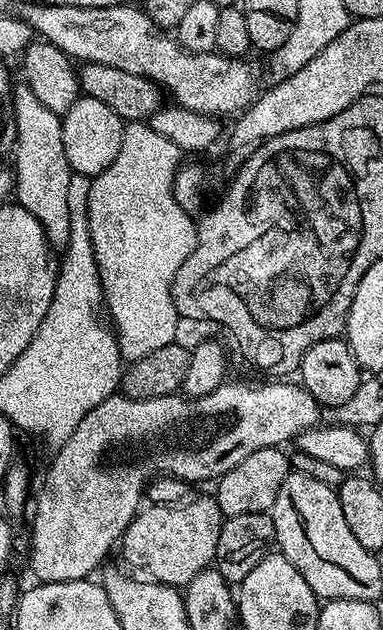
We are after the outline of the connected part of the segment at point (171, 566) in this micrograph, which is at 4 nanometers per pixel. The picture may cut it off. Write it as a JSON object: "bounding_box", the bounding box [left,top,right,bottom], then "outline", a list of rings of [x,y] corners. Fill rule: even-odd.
{"bounding_box":[121,496,225,587],"outline":[[[214,496],[197,497],[178,505],[148,504],[136,513],[135,518],[129,523],[129,527],[123,532],[121,550],[123,549],[124,559],[133,568],[140,569],[140,574],[161,584],[185,587],[202,569],[208,568],[214,562],[217,539],[221,535],[221,527],[225,518],[219,510],[219,504],[216,503]]]}

